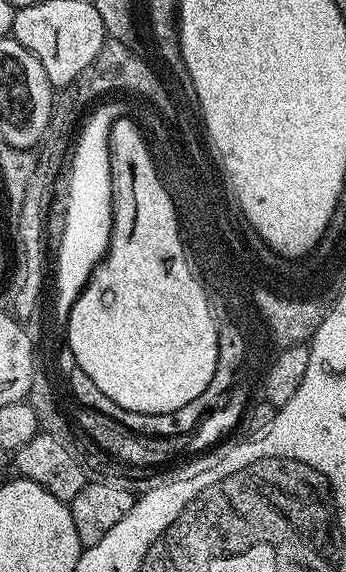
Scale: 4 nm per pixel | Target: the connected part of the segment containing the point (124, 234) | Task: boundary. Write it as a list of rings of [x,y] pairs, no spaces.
[[[128,116],[117,118],[113,127],[109,129],[109,167],[113,181],[113,231],[109,237],[109,249],[101,265],[93,269],[89,283],[67,312],[69,318],[67,341],[74,354],[76,369],[87,372],[87,376],[91,376],[95,388],[99,388],[103,396],[111,396],[111,400],[115,400],[119,408],[127,408],[131,412],[162,414],[171,412],[173,406],[181,406],[181,402],[189,402],[189,398],[193,398],[193,394],[197,394],[197,390],[201,390],[201,386],[209,382],[209,374],[214,374],[218,319],[210,313],[210,298],[197,278],[190,278],[192,268],[187,261],[187,248],[177,246],[177,226],[173,226],[173,210],[169,210],[169,198],[165,198],[161,186],[157,186],[157,178],[153,178],[153,166],[149,166],[149,143],[145,141],[138,123],[132,117],[129,118]]]

